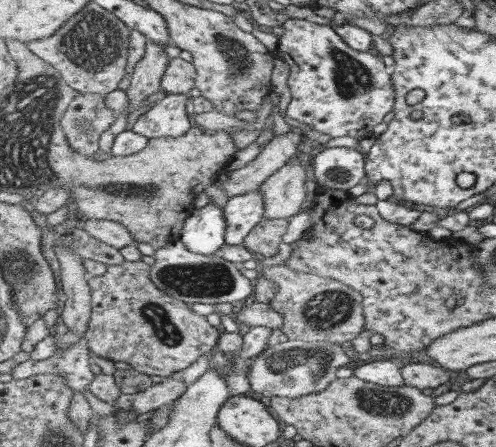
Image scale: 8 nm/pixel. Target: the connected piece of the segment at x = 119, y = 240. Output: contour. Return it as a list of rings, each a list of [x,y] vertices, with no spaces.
[[[87,219],[81,223],[92,237],[118,249],[137,243],[136,236],[124,224],[108,219]]]

